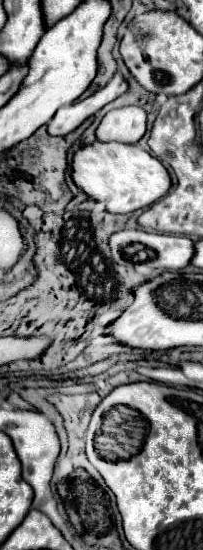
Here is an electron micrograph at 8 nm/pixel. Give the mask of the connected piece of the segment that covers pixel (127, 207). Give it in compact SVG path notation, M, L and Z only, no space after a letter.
M94 142L80 148L74 154L72 180L80 190L86 192L88 198L104 202L108 212L112 214L130 214L134 210L148 208L172 186L170 174L162 162L158 162L138 144L132 146L122 142Z

